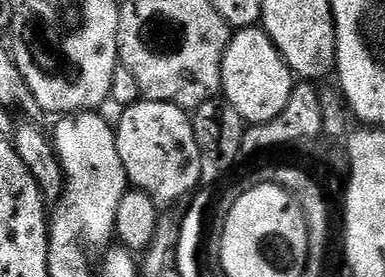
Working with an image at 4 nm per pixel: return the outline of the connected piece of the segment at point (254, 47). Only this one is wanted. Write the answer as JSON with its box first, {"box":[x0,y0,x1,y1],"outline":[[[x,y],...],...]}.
{"box":[222,27,293,125],"outline":[[[262,27],[241,28],[232,35],[223,59],[222,95],[248,125],[273,122],[290,100],[293,73]]]}

